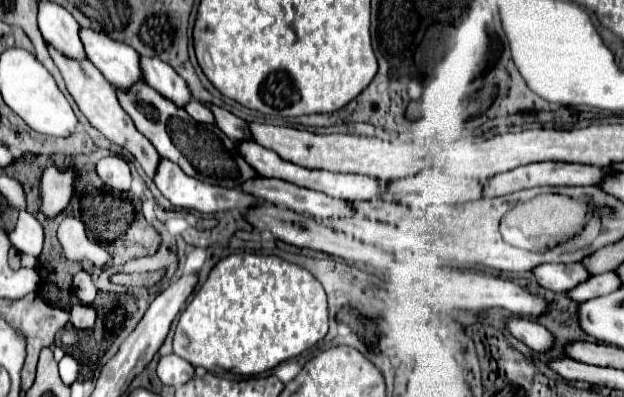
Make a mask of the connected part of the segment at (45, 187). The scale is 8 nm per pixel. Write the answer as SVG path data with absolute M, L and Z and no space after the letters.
M53 163L45 167L39 185L39 197L41 197L39 209L45 215L45 219L55 219L69 207L75 191L75 179L77 171L73 167L59 169Z

